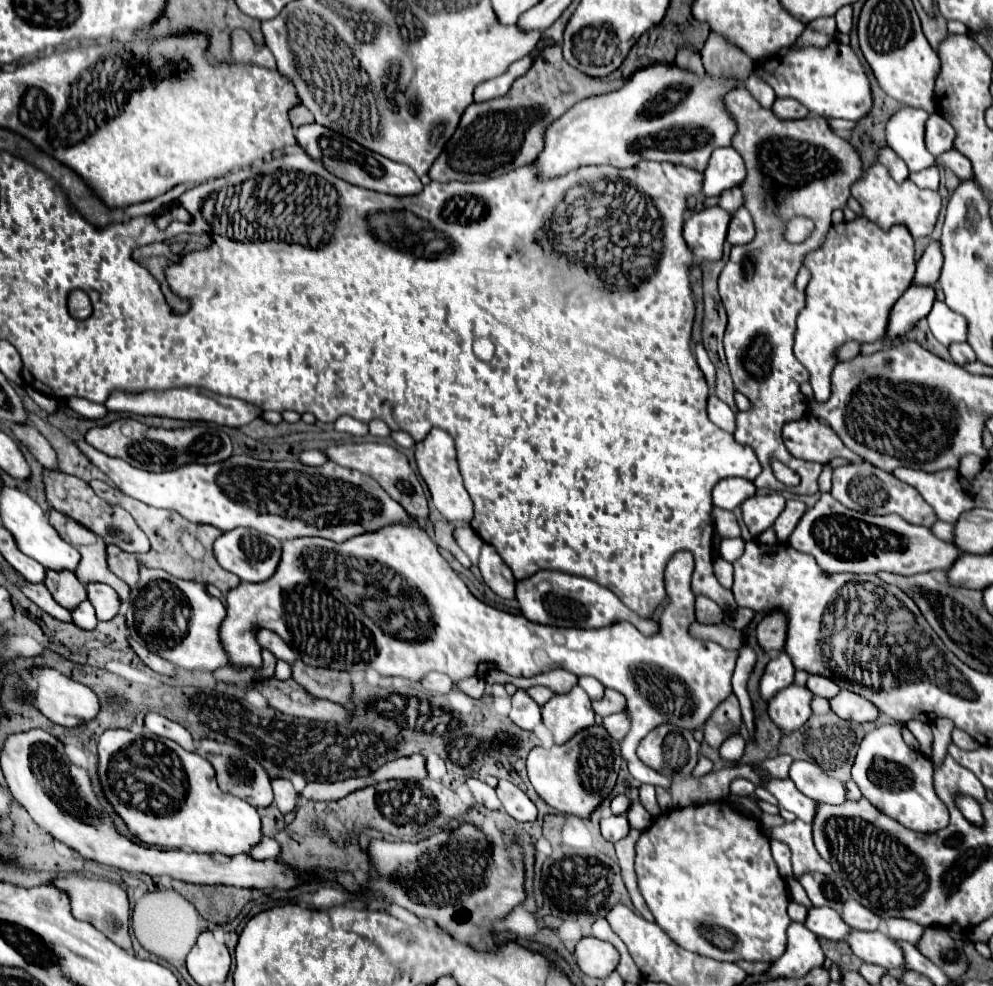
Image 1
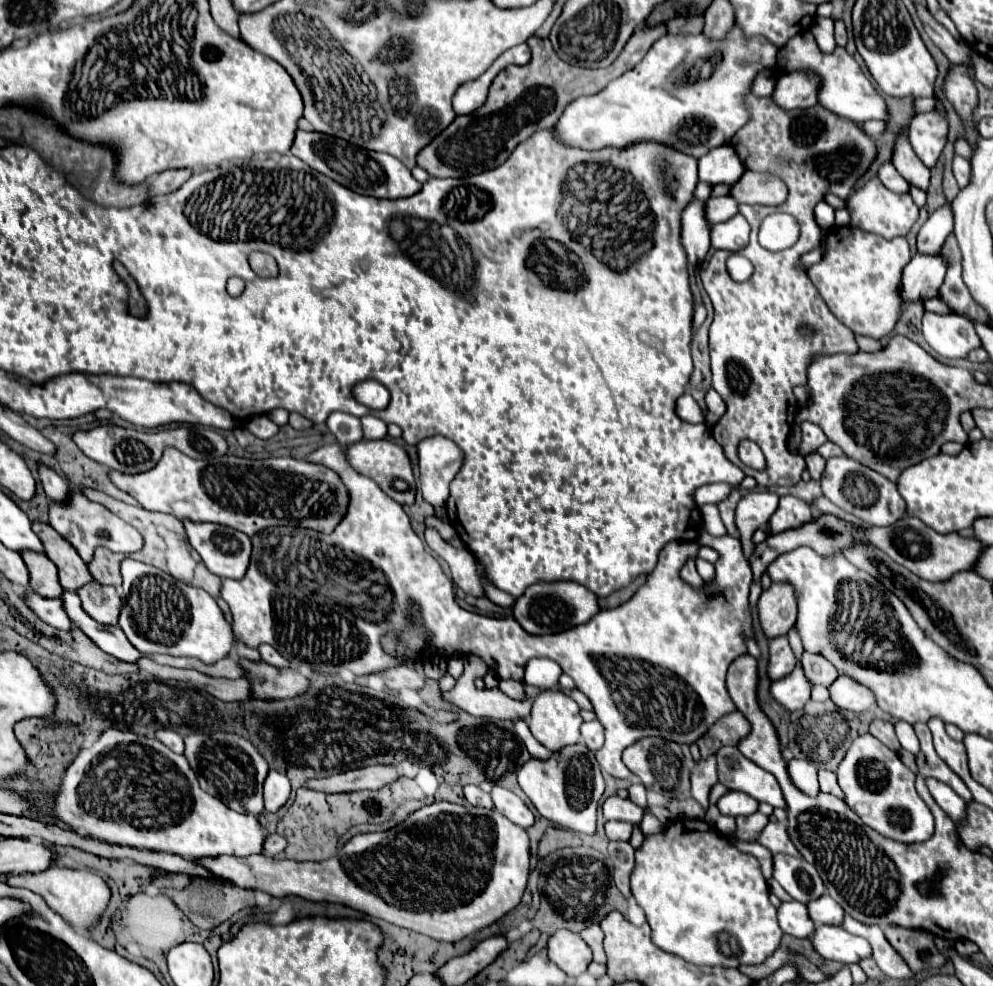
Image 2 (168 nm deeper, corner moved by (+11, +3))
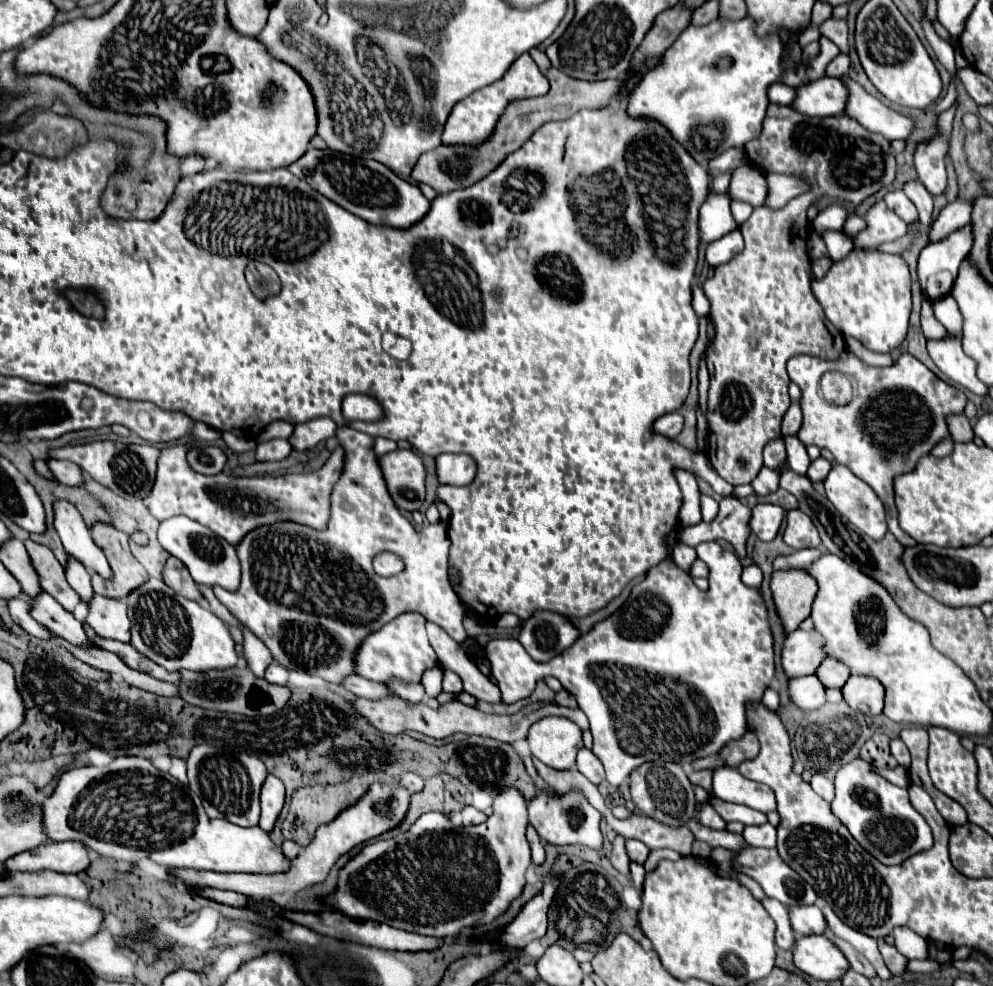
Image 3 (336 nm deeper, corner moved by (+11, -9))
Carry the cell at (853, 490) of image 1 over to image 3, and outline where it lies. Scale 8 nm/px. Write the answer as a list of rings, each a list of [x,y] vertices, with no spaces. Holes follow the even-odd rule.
[[[834,465],[830,475],[824,481],[826,487],[826,495],[830,499],[830,503],[840,511],[840,515],[844,515],[852,525],[856,525],[860,531],[864,531],[866,535],[870,535],[872,539],[882,539],[888,531],[886,525],[886,513],[884,513],[884,505],[878,499],[878,495],[872,491],[870,485],[866,485],[862,479],[858,479],[848,467],[844,465]]]

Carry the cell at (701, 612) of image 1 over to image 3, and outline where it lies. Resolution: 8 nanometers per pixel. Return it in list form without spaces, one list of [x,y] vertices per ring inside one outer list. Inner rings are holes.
[[[678,543],[674,549],[672,549],[672,559],[678,567],[682,567],[686,573],[690,573],[690,567],[692,563],[696,561],[696,551],[684,543]]]

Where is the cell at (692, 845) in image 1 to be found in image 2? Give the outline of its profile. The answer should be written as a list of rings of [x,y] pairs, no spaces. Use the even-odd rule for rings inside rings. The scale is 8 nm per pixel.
[[[678,819],[664,833],[646,837],[640,851],[636,851],[632,895],[646,913],[654,945],[688,963],[708,967],[758,965],[780,947],[782,931],[778,927],[776,907],[768,899],[768,885],[762,877],[760,863],[752,855],[734,849],[734,845],[712,831],[706,821]]]

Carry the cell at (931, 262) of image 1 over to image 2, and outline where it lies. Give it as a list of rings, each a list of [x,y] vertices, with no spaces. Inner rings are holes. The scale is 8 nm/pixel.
[[[950,203],[938,207],[918,233],[918,251],[940,251],[946,237],[952,233],[954,215]]]

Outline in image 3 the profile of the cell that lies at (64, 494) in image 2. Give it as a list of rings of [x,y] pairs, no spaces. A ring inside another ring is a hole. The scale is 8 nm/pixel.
[[[66,499],[56,501],[54,527],[62,539],[66,553],[76,557],[80,563],[84,563],[88,573],[100,573],[104,579],[112,577],[104,553],[94,545],[90,537],[90,529],[86,527],[80,511],[70,501]]]

